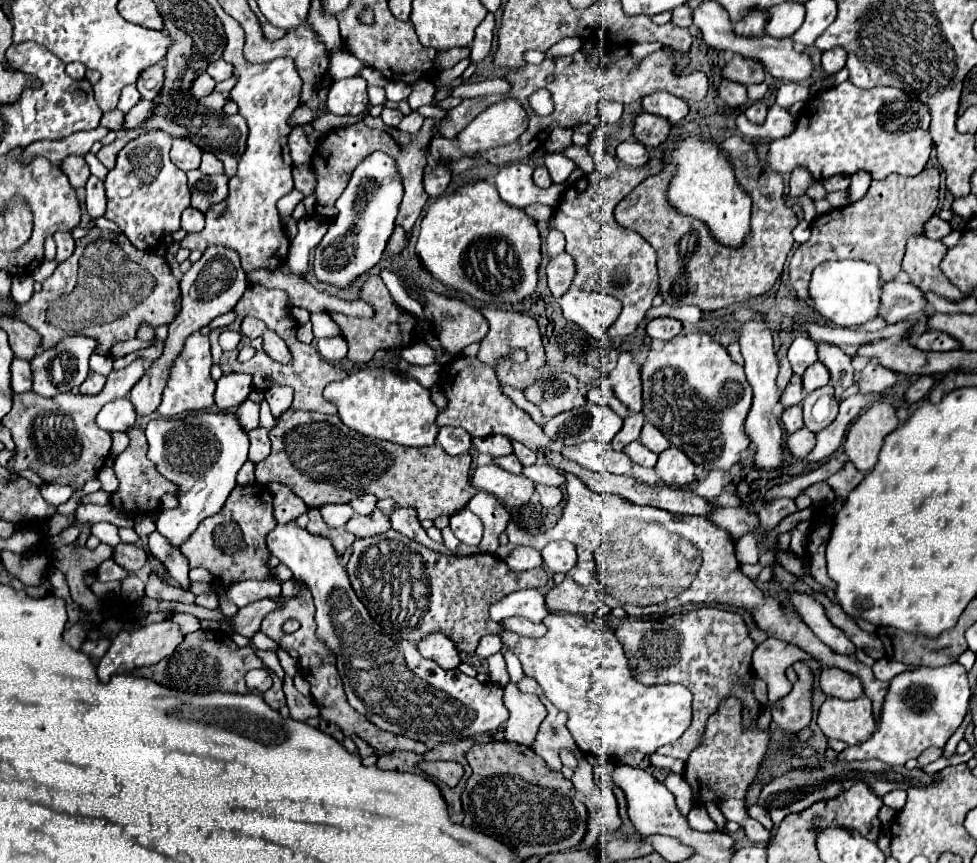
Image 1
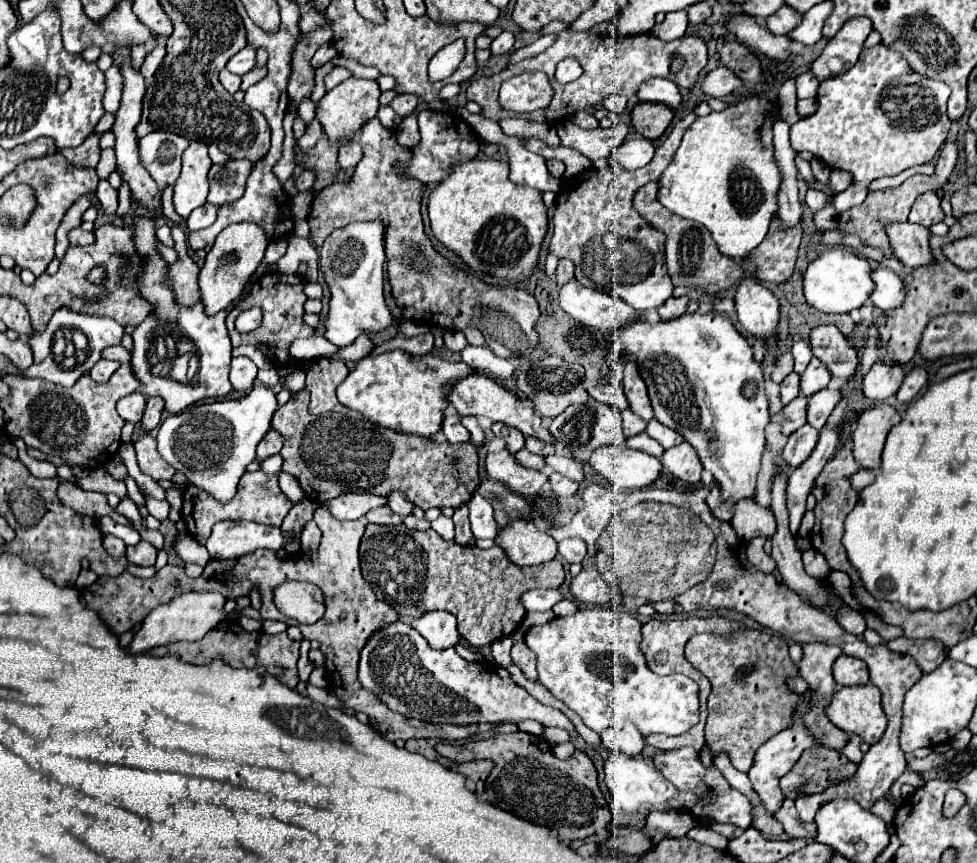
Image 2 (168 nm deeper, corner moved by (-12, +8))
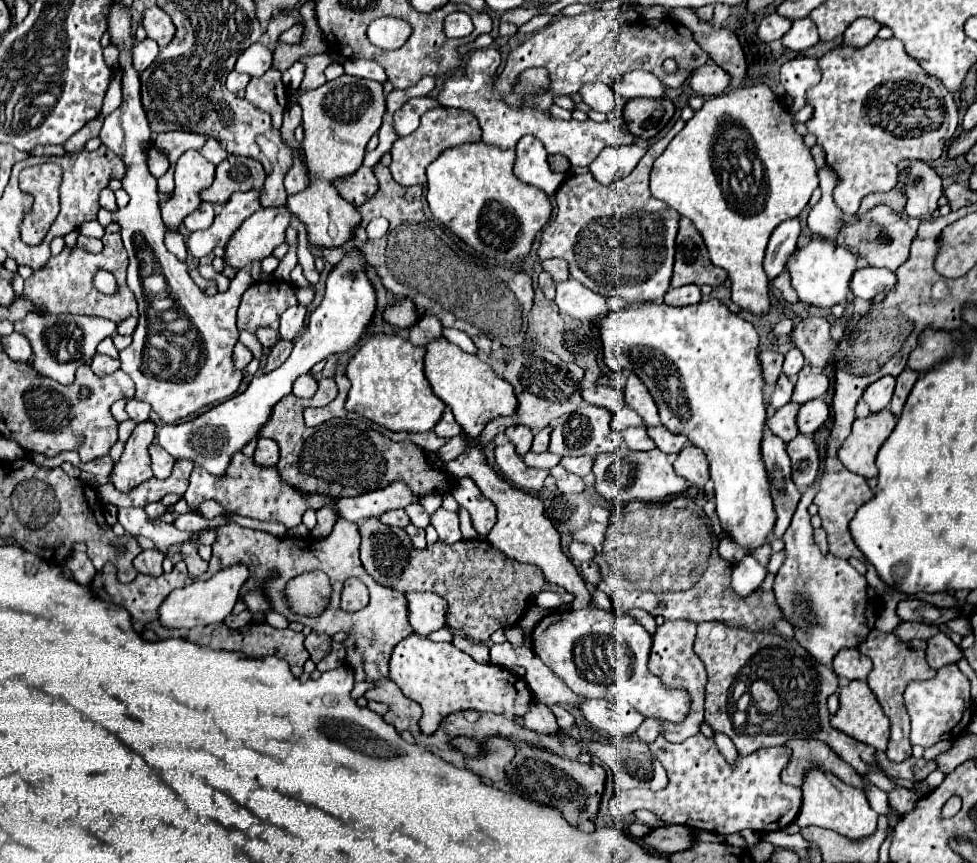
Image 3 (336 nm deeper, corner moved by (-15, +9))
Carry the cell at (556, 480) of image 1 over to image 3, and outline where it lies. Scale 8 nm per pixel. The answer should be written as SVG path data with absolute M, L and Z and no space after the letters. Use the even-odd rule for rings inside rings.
M563 457L563 459L561 459L561 465L563 465L567 471L571 471L571 473L575 473L575 475L579 475L579 477L585 477L585 475L591 473L593 459L591 459L591 457Z

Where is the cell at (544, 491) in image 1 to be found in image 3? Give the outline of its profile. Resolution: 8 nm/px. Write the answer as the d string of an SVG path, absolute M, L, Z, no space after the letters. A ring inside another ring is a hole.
M561 465L551 469L551 475L557 479L557 487L561 493L581 493L585 489L585 483L579 475L573 475L565 471Z

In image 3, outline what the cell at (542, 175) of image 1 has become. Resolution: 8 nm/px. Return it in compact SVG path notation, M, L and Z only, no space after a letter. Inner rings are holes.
M549 155L549 167L555 171L555 173L567 173L571 163L567 157L563 155Z

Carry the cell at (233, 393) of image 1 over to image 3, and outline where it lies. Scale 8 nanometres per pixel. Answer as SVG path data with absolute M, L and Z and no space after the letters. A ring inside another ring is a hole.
M237 343L235 349L233 349L233 363L235 363L235 369L237 369L237 371L243 371L243 369L251 363L251 359L253 359L251 351L249 351L247 347L243 347L241 343Z

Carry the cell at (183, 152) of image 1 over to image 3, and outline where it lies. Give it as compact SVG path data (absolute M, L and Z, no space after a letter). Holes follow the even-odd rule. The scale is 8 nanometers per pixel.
M187 151L175 165L175 193L161 205L161 217L167 229L177 231L183 219L201 205L201 191L213 183L215 165L199 151Z

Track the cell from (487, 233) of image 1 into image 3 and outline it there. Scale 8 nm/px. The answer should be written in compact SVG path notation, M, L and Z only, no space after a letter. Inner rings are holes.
M465 143L443 151L427 167L427 203L447 229L469 247L497 263L521 263L535 241L535 235L551 217L547 195L513 175L515 151L501 151L481 143Z

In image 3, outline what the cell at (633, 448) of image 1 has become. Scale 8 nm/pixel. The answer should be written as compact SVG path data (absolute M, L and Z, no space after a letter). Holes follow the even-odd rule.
M631 427L631 429L625 429L621 431L623 439L625 439L625 445L633 451L649 451L649 449L655 449L655 443L651 443L651 437L647 435L645 427Z

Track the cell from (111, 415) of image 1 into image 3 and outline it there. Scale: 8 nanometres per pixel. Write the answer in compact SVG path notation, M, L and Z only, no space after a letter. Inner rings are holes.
M131 399L125 409L127 409L129 417L131 417L135 423L145 421L145 419L149 417L149 413L151 413L151 407L149 407L145 401L139 401L139 399Z

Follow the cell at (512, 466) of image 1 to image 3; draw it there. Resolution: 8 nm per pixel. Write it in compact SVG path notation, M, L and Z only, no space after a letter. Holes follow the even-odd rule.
M529 451L523 459L525 459L527 465L541 467L541 469L551 469L551 467L555 467L561 461L561 457L549 453L549 451L545 451L545 453L533 453L533 451Z

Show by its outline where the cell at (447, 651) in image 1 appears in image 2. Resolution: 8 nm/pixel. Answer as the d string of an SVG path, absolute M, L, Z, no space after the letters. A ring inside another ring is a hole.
M432 610L420 618L414 618L412 628L418 630L428 640L428 644L438 650L452 648L460 638L456 630L456 616L444 610Z

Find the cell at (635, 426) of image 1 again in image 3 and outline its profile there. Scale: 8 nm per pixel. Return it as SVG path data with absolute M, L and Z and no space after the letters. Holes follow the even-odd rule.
M625 407L625 409L621 409L619 413L613 415L613 429L623 431L627 427L643 427L641 417L633 409L629 409L629 407Z

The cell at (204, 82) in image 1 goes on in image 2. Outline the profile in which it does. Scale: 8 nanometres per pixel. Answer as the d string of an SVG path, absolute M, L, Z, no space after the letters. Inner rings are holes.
M222 70L222 72L220 72L220 82L222 82L222 86L224 86L230 94L234 94L234 92L240 90L242 78L236 76L236 74L232 74L232 72L228 72L228 70Z

